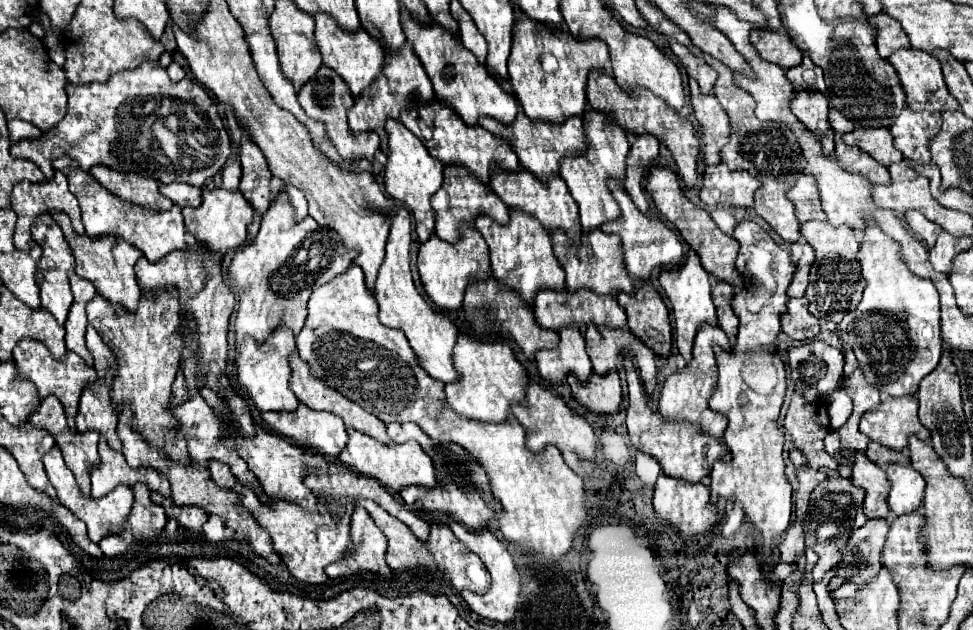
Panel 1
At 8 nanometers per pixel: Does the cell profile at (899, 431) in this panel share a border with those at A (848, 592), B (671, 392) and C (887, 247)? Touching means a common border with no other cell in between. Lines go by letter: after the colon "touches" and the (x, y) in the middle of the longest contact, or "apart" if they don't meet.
A: apart
B: apart
C: touches (899, 397)

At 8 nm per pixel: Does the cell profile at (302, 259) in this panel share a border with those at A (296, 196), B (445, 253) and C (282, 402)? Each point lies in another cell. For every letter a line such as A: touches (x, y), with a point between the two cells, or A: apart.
A: touches (293, 208)
B: apart
C: touches (268, 337)

